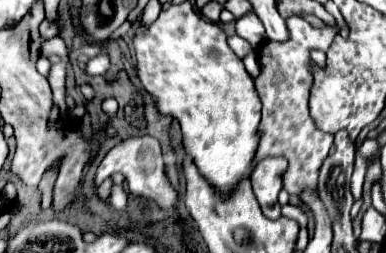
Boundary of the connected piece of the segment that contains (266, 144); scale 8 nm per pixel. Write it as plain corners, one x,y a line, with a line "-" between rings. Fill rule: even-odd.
289,17
287,29
291,33
291,39
287,43
267,41
259,49
261,75
255,79
255,87
263,103
263,119
259,125
261,143
257,151
257,161
271,155
285,157
289,161
289,169
283,175
283,179
287,179
285,189
291,195
297,195
305,187
309,189
317,187
319,167
333,143
333,135
319,131
309,115
309,89
313,83
309,53
311,49
327,51
333,39
341,33
341,27
335,23
335,25
325,25
321,29
315,29
301,17

